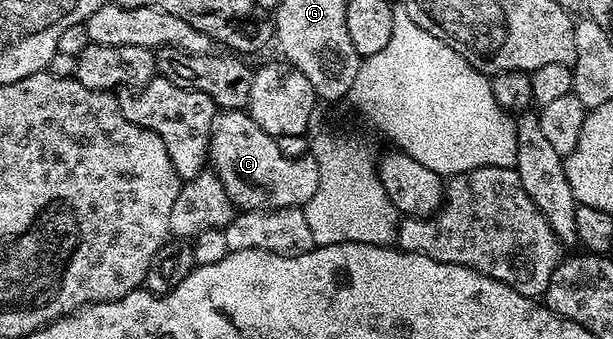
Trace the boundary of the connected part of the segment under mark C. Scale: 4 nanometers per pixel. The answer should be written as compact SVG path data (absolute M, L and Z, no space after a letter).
M217 111L208 142L208 164L222 182L238 210L258 212L269 208L299 208L318 190L318 162L312 155L290 158L278 150L276 137L266 134L247 111Z

